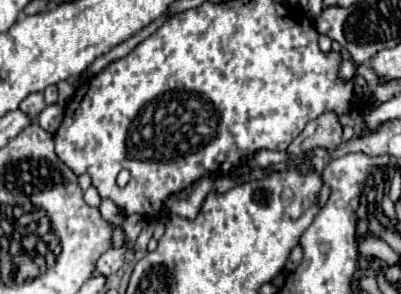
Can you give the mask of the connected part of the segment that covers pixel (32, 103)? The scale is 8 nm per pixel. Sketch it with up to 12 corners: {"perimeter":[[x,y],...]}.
{"perimeter":[[43,93],[27,95],[21,111],[29,111],[33,119],[45,109]]}

